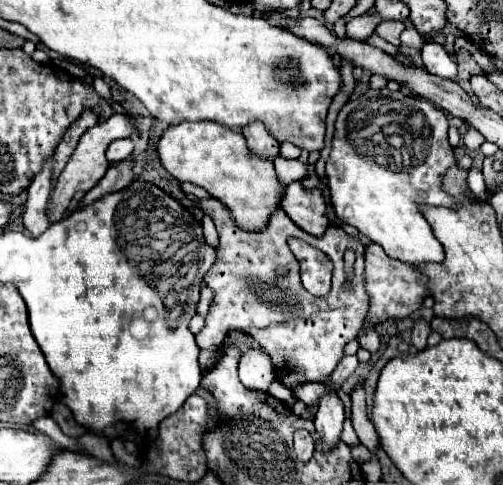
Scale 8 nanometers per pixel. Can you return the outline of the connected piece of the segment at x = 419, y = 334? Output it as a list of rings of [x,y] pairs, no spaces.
[[[416,321],[416,325],[414,325],[414,329],[412,329],[412,345],[418,349],[418,351],[422,351],[422,349],[426,349],[426,337],[428,337],[428,333],[430,333],[430,325],[426,323],[426,321]]]

